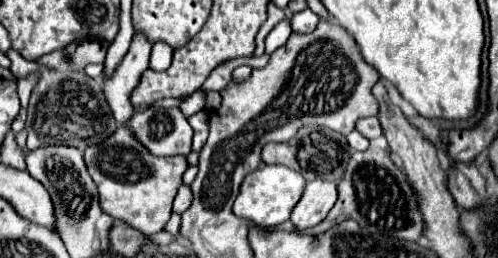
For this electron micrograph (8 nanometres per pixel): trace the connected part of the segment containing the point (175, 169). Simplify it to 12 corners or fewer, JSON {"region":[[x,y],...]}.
{"region":[[129,126],[85,150],[101,208],[143,234],[171,218],[187,156]]}

